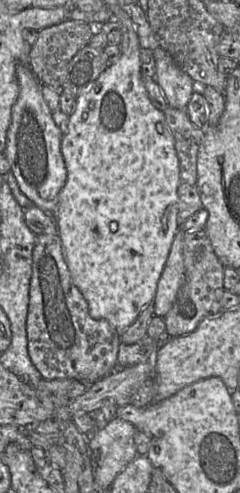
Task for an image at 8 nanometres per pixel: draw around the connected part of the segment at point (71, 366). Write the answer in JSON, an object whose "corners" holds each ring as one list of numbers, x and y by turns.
{"corners":[[59,234,36,236,27,315,28,353,44,379,73,379,92,385,116,370,120,333,106,320,93,319,72,281]]}

